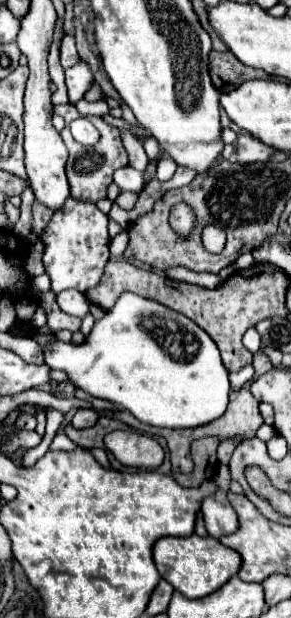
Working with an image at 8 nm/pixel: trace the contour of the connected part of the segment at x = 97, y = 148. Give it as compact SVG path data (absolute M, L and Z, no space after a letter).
M65 104L65 106L55 106L53 110L55 110L55 114L61 114L63 120L65 120L65 128L63 128L61 136L63 136L65 146L69 148L69 160L67 160L67 168L65 170L67 170L67 180L69 180L71 196L77 198L77 200L89 200L89 202L97 202L97 200L105 198L107 196L107 186L113 182L113 178L111 178L113 172L127 164L127 152L125 152L123 142L121 142L121 132L117 128L109 126L105 120L89 116L91 124L99 130L101 138L99 138L99 142L95 146L83 146L79 142L75 142L71 132L69 132L69 122L81 116L77 112L77 108L71 106L71 104Z

